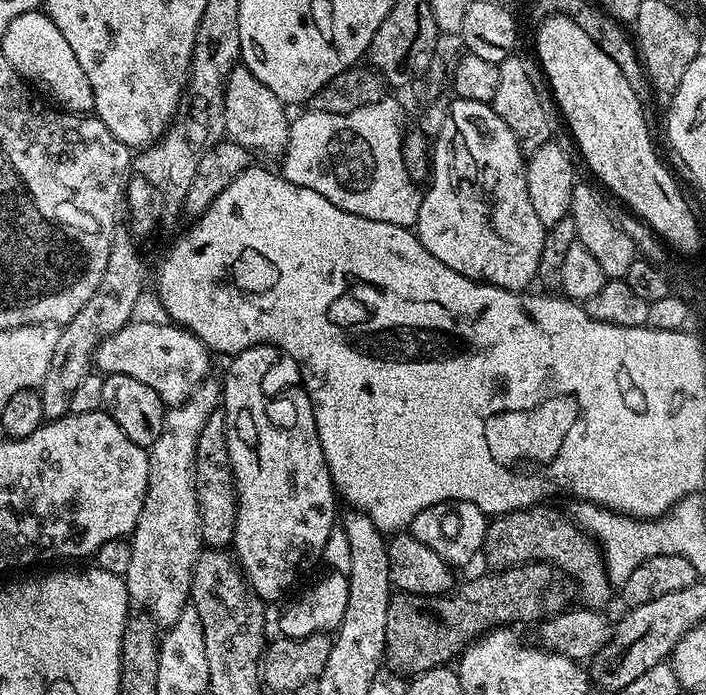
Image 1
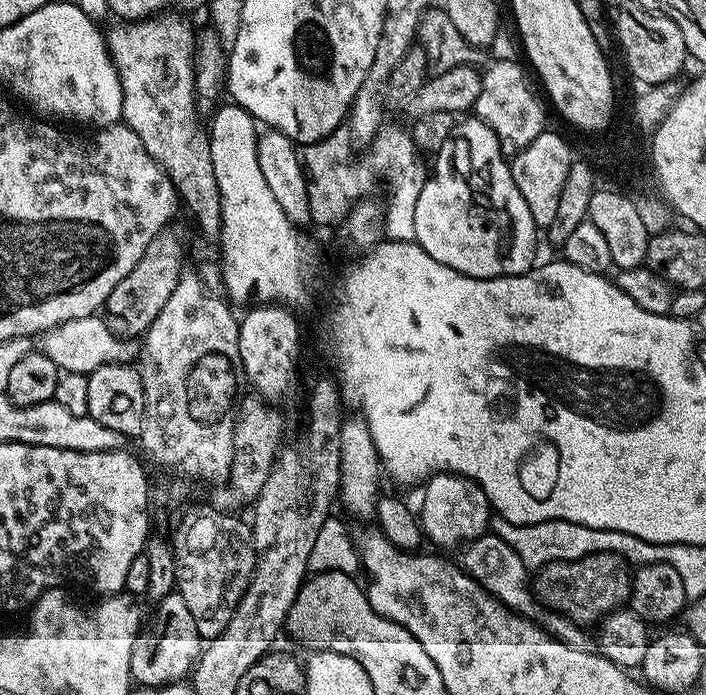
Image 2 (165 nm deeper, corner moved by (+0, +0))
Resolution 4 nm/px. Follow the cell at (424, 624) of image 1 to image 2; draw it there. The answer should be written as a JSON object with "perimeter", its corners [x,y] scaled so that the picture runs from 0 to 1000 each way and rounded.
{"perimeter":[[[848,794],[823,806],[779,809],[758,824],[751,845],[775,879],[796,883],[823,901],[844,901],[894,865],[895,824],[890,807],[874,794]]]}

